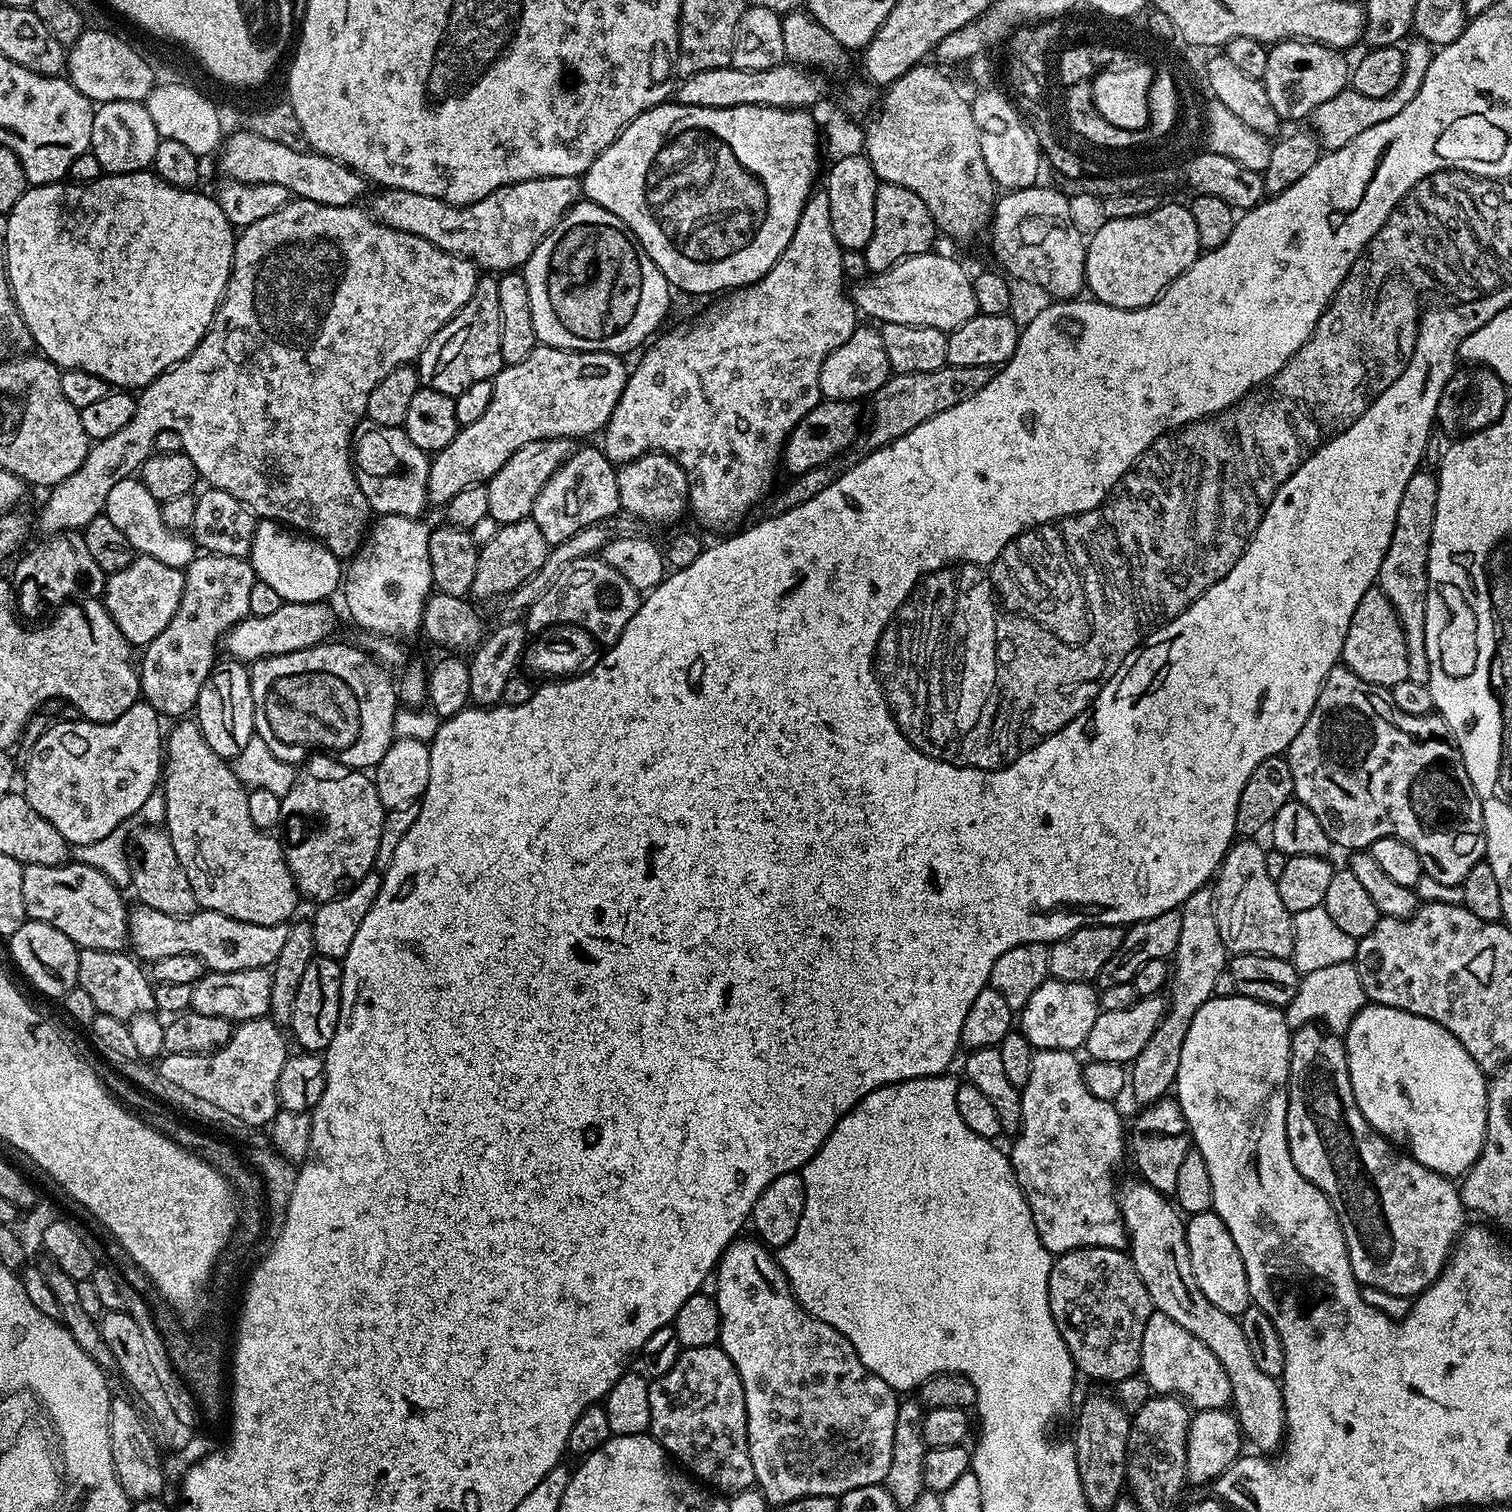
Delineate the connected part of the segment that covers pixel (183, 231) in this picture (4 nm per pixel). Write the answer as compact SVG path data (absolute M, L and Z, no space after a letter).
M145 170L132 173L118 173L116 175L102 174L94 182L89 184L78 184L75 182L57 182L54 184L38 184L29 186L22 194L22 198L18 198L18 202L14 202L12 209L6 213L4 224L4 256L2 262L8 268L8 285L12 291L14 302L18 306L18 310L22 314L22 318L26 322L26 326L32 335L33 345L53 364L61 369L77 368L78 370L86 370L90 374L94 374L98 378L102 378L116 390L143 390L147 384L157 380L158 377L173 368L178 362L182 362L194 350L194 346L198 346L198 342L206 334L206 330L212 325L212 319L216 313L216 308L220 305L220 300L224 296L224 291L228 285L228 279L232 273L232 259L234 258L234 250L236 249L236 236L232 223L226 218L226 214L222 214L222 206L218 206L218 202L211 195L203 196L200 190L189 190L187 188L175 188L170 186L159 176L151 171Z

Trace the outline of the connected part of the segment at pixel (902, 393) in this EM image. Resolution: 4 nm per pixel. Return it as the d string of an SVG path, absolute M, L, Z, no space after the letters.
M945 366L929 372L902 372L889 375L886 383L877 392L872 393L872 413L866 416L868 433L864 436L865 449L881 448L892 441L910 434L914 426L922 426L930 418L974 398L986 382L993 378L993 369L986 366Z

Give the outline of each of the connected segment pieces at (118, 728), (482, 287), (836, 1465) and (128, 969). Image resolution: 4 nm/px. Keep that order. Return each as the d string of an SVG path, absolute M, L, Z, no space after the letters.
M137 702L134 706L130 706L130 710L126 710L126 714L114 718L114 722L96 724L92 720L85 720L83 718L75 719L64 720L61 724L56 724L53 728L46 729L33 742L32 753L28 756L28 765L24 768L24 788L22 787L22 795L28 799L30 806L34 806L34 810L38 810L38 814L42 814L42 818L46 818L46 822L50 822L50 826L54 826L54 830L58 830L58 834L62 834L62 838L67 840L69 845L79 846L81 844L93 844L102 838L106 838L112 832L121 831L125 827L123 824L131 816L133 818L139 817L142 806L146 806L146 798L150 798L150 794L157 791L158 785L162 780L162 732L160 736L162 717L159 712L154 710L154 706Z
M484 274L477 279L470 302L466 302L466 306L462 306L462 310L458 310L458 314L454 314L454 318L450 318L450 322L446 322L438 334L434 334L432 341L420 353L420 383L455 398L462 394L462 390L474 386L474 382L492 380L505 366L502 358L502 306L498 306L498 279L495 275Z
M737 1238L729 1244L714 1271L718 1278L718 1290L714 1297L720 1311L719 1347L734 1362L738 1370L738 1378L742 1378L742 1390L746 1398L746 1418L748 1419L748 1453L756 1475L755 1487L763 1492L769 1505L779 1506L795 1500L803 1500L806 1496L845 1496L850 1490L858 1490L858 1486L883 1484L890 1470L890 1454L894 1450L894 1422L898 1414L898 1396L882 1378L878 1378L858 1358L854 1346L834 1326L826 1326L818 1318L814 1318L796 1301L792 1288L788 1284L784 1271L780 1269L777 1257L759 1239L744 1240Z
M81 948L78 958L78 987L90 994L97 1012L110 1014L110 1018L127 1022L143 1012L156 1012L152 993L153 981L149 973L145 969L143 972L140 967L142 967L141 961L124 950L103 952Z

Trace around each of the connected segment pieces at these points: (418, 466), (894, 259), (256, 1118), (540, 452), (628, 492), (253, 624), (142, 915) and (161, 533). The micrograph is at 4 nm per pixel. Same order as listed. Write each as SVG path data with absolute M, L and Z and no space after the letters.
M362 422L354 437L354 467L356 481L366 494L366 502L373 513L423 517L428 502L429 453L418 450L403 428L378 426Z
M881 183L874 198L874 234L870 242L862 249L867 271L875 274L893 268L900 260L908 256L917 256L923 252L933 251L932 244L938 237L938 229L930 210L926 210L926 202L914 194L914 190L906 190L906 186Z
M271 1018L246 1020L237 1023L232 1029L230 1042L217 1052L208 1052L204 1056L198 1054L164 1054L159 1057L158 1069L167 1081L177 1085L187 1093L193 1094L193 1101L208 1104L209 1109L219 1108L223 1115L238 1118L247 1126L265 1127L271 1125L280 1106L280 1079L282 1066L286 1066L290 1049L284 1041L281 1025L275 1024Z
M546 438L538 442L526 442L522 450L514 450L510 458L506 458L506 466L498 470L486 482L488 493L486 498L490 501L488 520L493 525L499 526L527 520L531 517L532 507L546 482L562 467L574 451L573 441L562 438Z
M647 452L616 468L620 507L627 515L648 524L672 524L688 508L688 479L676 460L663 452Z
M321 602L311 604L283 604L278 606L275 614L266 614L263 618L249 616L238 622L225 634L222 648L231 659L241 662L255 662L264 660L268 656L281 656L294 654L298 650L313 648L315 644L325 643L328 636L336 628L336 612L331 608L331 603Z
M137 903L135 907L128 914L128 944L131 951L144 962L173 954L194 954L205 969L214 972L271 969L278 954L282 954L282 945L286 943L289 930L287 923L258 926L226 918L226 914L217 912L198 910L193 916L171 916L142 903Z
M129 478L122 482L117 482L106 498L106 506L103 515L118 526L119 532L126 537L126 542L130 542L133 553L158 558L158 562L166 562L166 566L185 569L188 563L198 554L198 548L191 535L183 531L166 526L160 513L161 501L156 500L146 490L146 486L138 478Z

